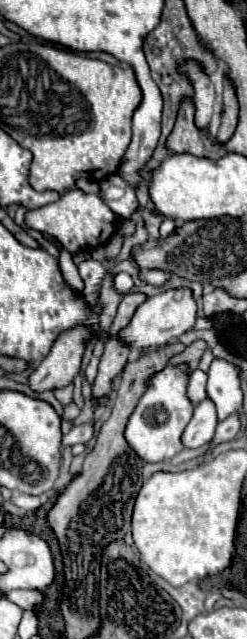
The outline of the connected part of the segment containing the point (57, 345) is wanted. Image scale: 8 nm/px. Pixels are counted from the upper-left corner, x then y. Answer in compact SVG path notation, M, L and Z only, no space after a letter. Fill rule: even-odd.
M74 326L70 330L64 330L54 342L50 354L30 376L30 388L36 392L44 392L68 386L80 372L90 334L90 326Z

